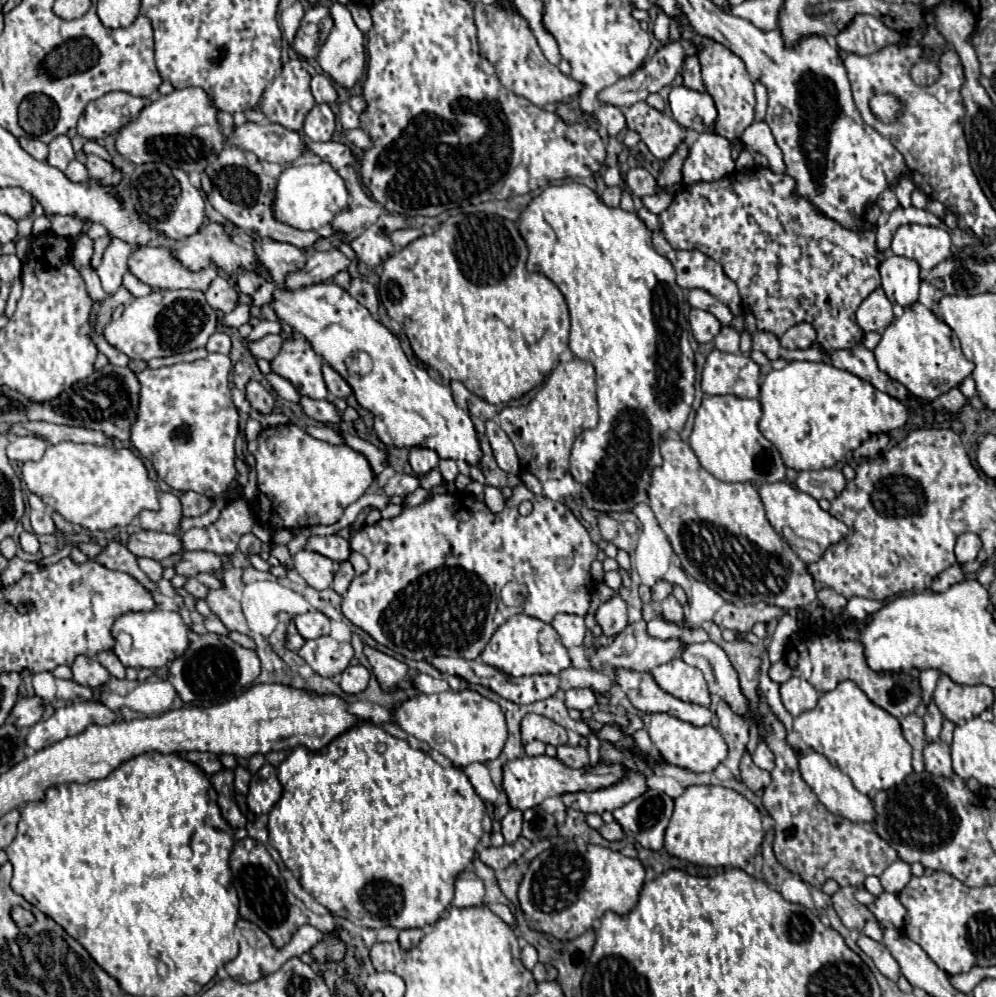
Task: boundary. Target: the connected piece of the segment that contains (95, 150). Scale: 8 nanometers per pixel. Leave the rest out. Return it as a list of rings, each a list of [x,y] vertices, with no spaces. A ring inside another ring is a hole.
[[[93,140],[87,141],[87,143],[83,147],[83,151],[86,154],[92,153],[92,154],[96,154],[106,160],[112,160],[112,158],[110,158],[110,154],[108,154],[108,152],[107,152],[107,150],[103,146],[99,145],[96,141],[93,141]]]

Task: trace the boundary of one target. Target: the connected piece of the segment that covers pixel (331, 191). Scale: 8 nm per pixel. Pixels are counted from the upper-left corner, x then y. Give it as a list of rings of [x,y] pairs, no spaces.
[[[304,164],[304,166],[290,166],[282,172],[276,186],[276,200],[274,200],[274,216],[280,222],[286,222],[300,230],[320,230],[328,226],[332,218],[348,206],[348,190],[342,176],[328,164]]]

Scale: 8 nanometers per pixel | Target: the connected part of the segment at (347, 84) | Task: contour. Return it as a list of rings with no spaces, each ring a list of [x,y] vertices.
[[[332,2],[330,6],[332,18],[334,18],[334,28],[330,32],[330,36],[326,38],[326,42],[320,48],[318,54],[318,64],[322,66],[322,70],[342,88],[352,90],[358,80],[364,76],[364,66],[366,66],[366,48],[364,48],[364,34],[358,30],[358,26],[352,20],[352,14],[348,12],[346,6],[342,6],[340,2]]]

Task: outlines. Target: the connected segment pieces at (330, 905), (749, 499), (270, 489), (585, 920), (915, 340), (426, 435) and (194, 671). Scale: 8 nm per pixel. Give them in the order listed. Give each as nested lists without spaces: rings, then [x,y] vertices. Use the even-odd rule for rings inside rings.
[[[360,724],[360,726],[354,726],[354,728],[350,728],[348,732],[344,732],[344,734],[340,734],[334,742],[330,742],[328,746],[326,746],[326,750],[320,750],[320,752],[312,752],[312,750],[308,750],[308,748],[304,748],[304,746],[298,746],[298,748],[294,748],[292,752],[290,752],[290,756],[278,766],[278,780],[280,780],[280,784],[282,784],[282,788],[284,788],[284,792],[282,792],[282,798],[278,800],[278,804],[270,810],[270,814],[268,814],[268,834],[270,834],[270,846],[274,848],[274,850],[278,850],[280,852],[280,858],[282,858],[282,862],[286,865],[288,869],[290,869],[302,884],[302,888],[310,894],[310,896],[314,896],[314,900],[318,902],[318,904],[322,904],[324,908],[328,908],[334,916],[340,916],[340,918],[346,918],[346,920],[350,920],[350,922],[354,922],[356,926],[364,926],[364,928],[374,928],[374,930],[378,930],[378,928],[384,928],[384,926],[392,926],[392,928],[396,928],[396,930],[404,930],[404,928],[424,928],[426,924],[434,924],[438,918],[440,918],[440,914],[452,904],[452,900],[454,900],[454,882],[456,882],[456,878],[458,878],[458,874],[462,872],[462,870],[466,870],[470,864],[472,864],[472,860],[474,860],[474,856],[476,856],[476,844],[480,842],[480,838],[482,838],[482,834],[484,834],[484,830],[482,830],[482,816],[486,814],[486,804],[480,800],[480,796],[476,794],[476,790],[474,790],[474,794],[472,794],[472,784],[470,784],[470,780],[468,780],[468,776],[462,772],[462,770],[456,770],[456,768],[444,768],[444,766],[440,766],[438,762],[434,762],[432,760],[432,756],[430,754],[424,754],[422,750],[416,750],[416,748],[410,748],[410,744],[406,742],[406,740],[402,740],[402,738],[396,738],[396,736],[392,736],[392,734],[388,734],[384,728],[380,728],[380,726],[376,726],[376,724]]]
[[[664,436],[660,442],[660,454],[662,454],[662,466],[654,468],[650,478],[650,490],[648,490],[650,508],[660,528],[664,530],[666,538],[670,540],[676,556],[680,558],[682,568],[690,578],[708,584],[724,600],[730,600],[736,606],[766,602],[780,606],[784,610],[794,610],[794,608],[804,608],[816,600],[812,574],[808,574],[806,564],[770,526],[758,490],[750,482],[728,484],[716,480],[708,470],[702,468],[690,444],[680,438]]]
[[[294,424],[264,428],[254,442],[248,442],[248,452],[256,458],[258,474],[256,520],[270,530],[334,524],[344,508],[356,502],[374,482],[372,468],[362,454],[346,444],[332,446],[316,440]]]
[[[560,842],[560,844],[554,844],[552,848],[544,850],[530,862],[530,868],[524,874],[524,880],[518,890],[518,900],[520,900],[520,906],[526,914],[526,918],[538,922],[540,932],[552,934],[558,940],[574,940],[576,936],[590,930],[592,922],[602,918],[602,914],[606,910],[612,910],[618,914],[628,914],[638,902],[642,884],[644,884],[644,876],[646,876],[646,872],[638,858],[622,856],[620,852],[614,852],[614,850],[598,846],[598,844],[578,846],[574,842]]]
[[[920,302],[906,306],[904,314],[886,326],[878,346],[874,348],[874,356],[882,372],[898,380],[922,400],[934,400],[940,394],[958,388],[974,370],[972,362],[964,358],[954,330]]]
[[[254,236],[252,246],[260,264],[256,270],[258,278],[278,286],[272,294],[272,308],[276,316],[306,336],[312,348],[344,376],[344,380],[352,386],[358,404],[374,414],[374,430],[386,446],[424,446],[436,450],[440,458],[464,460],[468,464],[480,462],[482,450],[472,418],[468,410],[454,402],[450,386],[442,386],[440,382],[432,380],[424,368],[412,366],[402,352],[398,338],[384,324],[374,320],[372,314],[362,304],[358,304],[358,300],[348,290],[340,288],[332,280],[304,286],[296,292],[286,290],[284,278],[290,272],[304,268],[306,254],[300,248],[258,236]],[[354,352],[370,354],[372,370],[366,376],[352,374],[346,368],[346,358]]]
[[[202,634],[198,642],[192,642],[186,654],[170,662],[168,682],[176,688],[184,702],[216,704],[238,696],[246,686],[250,686],[260,674],[260,660],[254,650],[246,650],[232,642],[228,636]]]

